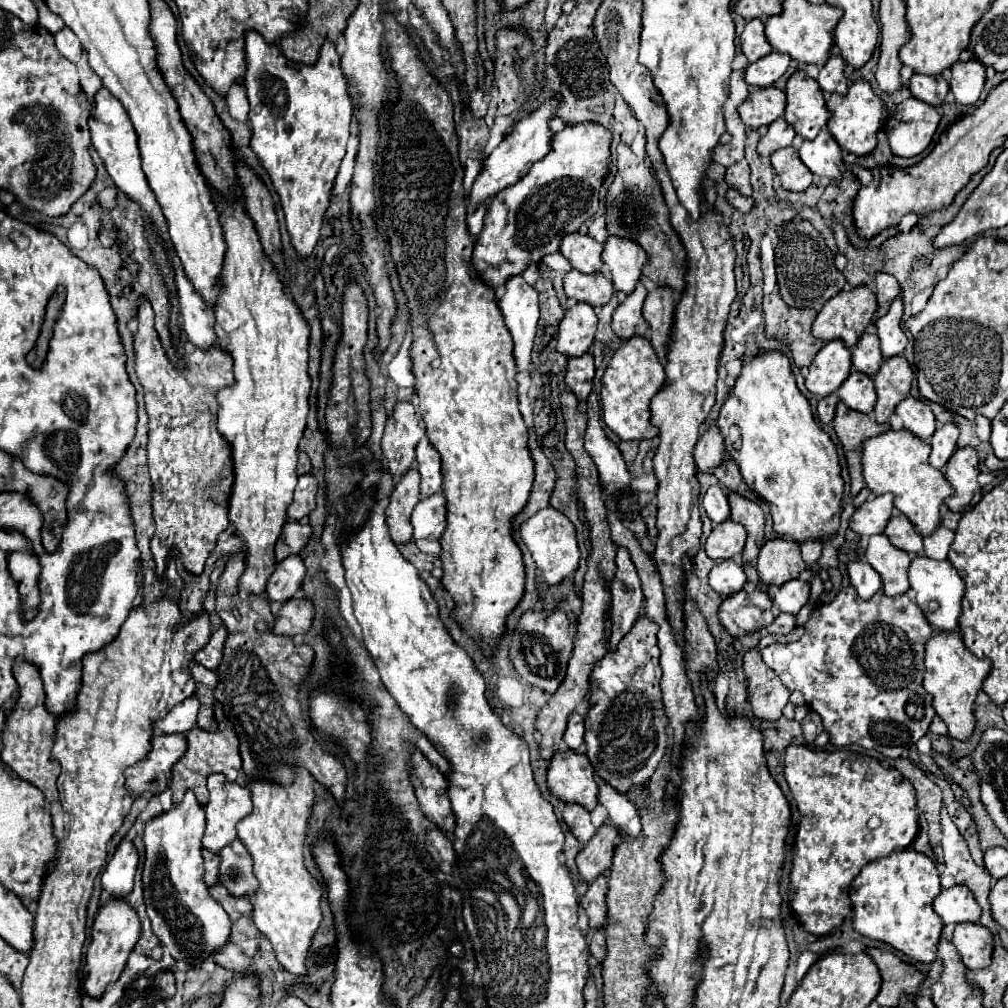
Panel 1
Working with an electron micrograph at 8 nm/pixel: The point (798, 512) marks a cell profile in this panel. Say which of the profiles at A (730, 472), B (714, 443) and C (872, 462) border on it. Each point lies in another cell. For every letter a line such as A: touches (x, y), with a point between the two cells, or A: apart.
A: touches (738, 468)
B: touches (722, 439)
C: apart

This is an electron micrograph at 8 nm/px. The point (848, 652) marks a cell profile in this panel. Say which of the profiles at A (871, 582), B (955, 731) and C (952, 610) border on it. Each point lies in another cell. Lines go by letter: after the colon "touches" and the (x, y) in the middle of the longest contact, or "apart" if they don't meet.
A: touches (860, 596)
B: touches (924, 675)
C: touches (922, 612)

